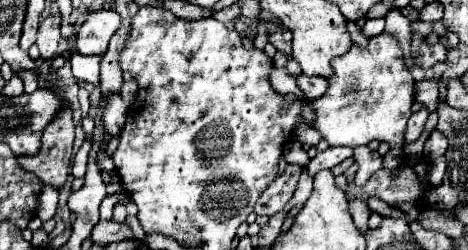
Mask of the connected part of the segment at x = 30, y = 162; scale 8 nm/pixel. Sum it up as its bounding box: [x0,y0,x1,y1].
[18,106,74,188]

